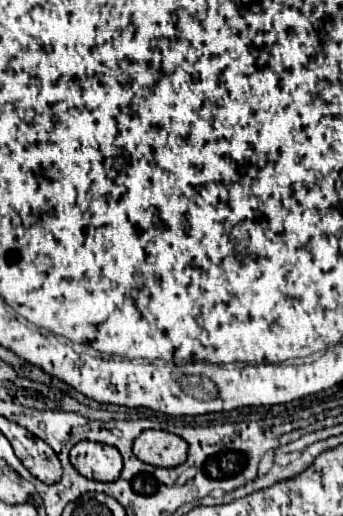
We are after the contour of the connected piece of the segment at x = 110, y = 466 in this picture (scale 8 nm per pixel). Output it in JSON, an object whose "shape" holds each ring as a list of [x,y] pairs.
{"shape":[[[78,442],[70,450],[72,466],[90,480],[114,482],[122,472],[122,456],[114,446],[98,442]]]}

